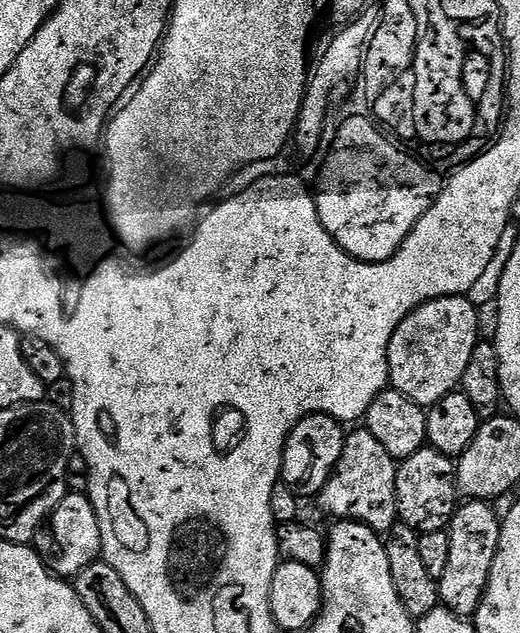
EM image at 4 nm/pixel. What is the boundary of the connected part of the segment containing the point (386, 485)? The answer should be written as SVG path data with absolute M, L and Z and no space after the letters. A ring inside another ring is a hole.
M356 427L347 434L344 439L342 459L338 459L332 478L326 483L326 487L318 495L318 502L332 519L342 521L360 521L364 525L384 535L393 525L397 524L396 511L396 467L397 462L370 435L366 427Z

